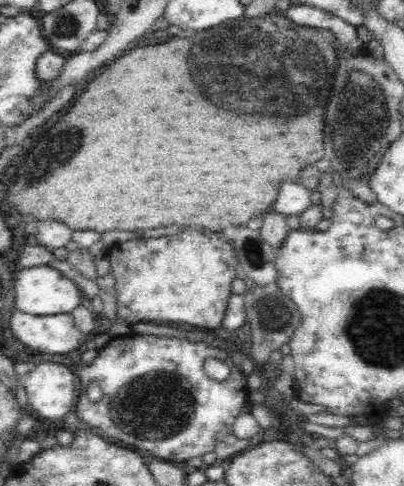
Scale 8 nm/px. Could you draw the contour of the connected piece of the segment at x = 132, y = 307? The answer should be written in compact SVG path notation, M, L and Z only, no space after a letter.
M189 230L175 236L161 238L139 238L117 243L106 249L109 258L109 274L115 279L117 312L121 322L116 322L109 334L129 335L128 327L151 320L159 322L183 322L193 328L205 328L212 332L222 326L225 308L232 294L231 283L238 263L233 245L221 232L210 230Z

